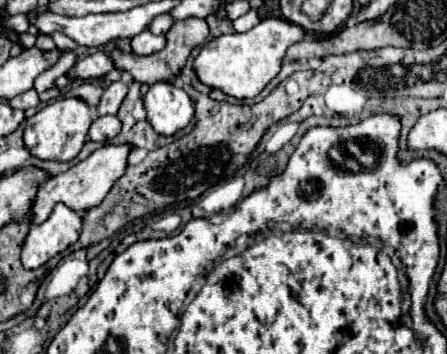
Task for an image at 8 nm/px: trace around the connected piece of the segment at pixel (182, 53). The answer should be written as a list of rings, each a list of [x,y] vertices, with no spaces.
[[[191,17],[191,19],[185,19],[185,21],[173,23],[173,27],[165,35],[167,45],[159,53],[153,53],[153,55],[147,55],[147,57],[137,57],[135,53],[125,53],[125,51],[113,49],[113,51],[109,51],[109,57],[111,57],[115,69],[119,69],[123,73],[129,73],[139,83],[149,83],[151,85],[151,83],[157,83],[157,81],[169,81],[175,75],[179,75],[179,69],[185,65],[191,49],[195,49],[199,43],[203,43],[207,39],[207,35],[209,35],[209,27],[207,27],[205,19]]]

